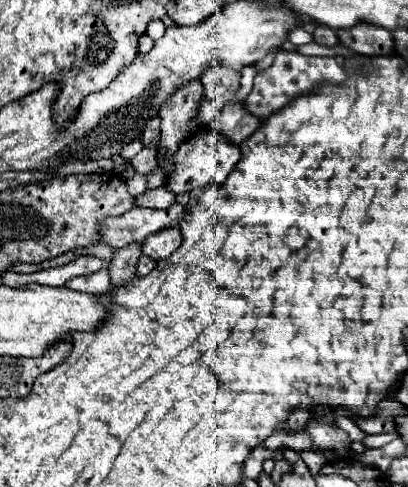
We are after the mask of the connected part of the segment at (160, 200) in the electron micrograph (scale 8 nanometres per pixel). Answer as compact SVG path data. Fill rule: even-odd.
M164 186L154 188L154 190L146 190L144 194L136 196L136 206L138 208L156 208L156 210L166 210L168 206L174 204L174 194L164 190Z

